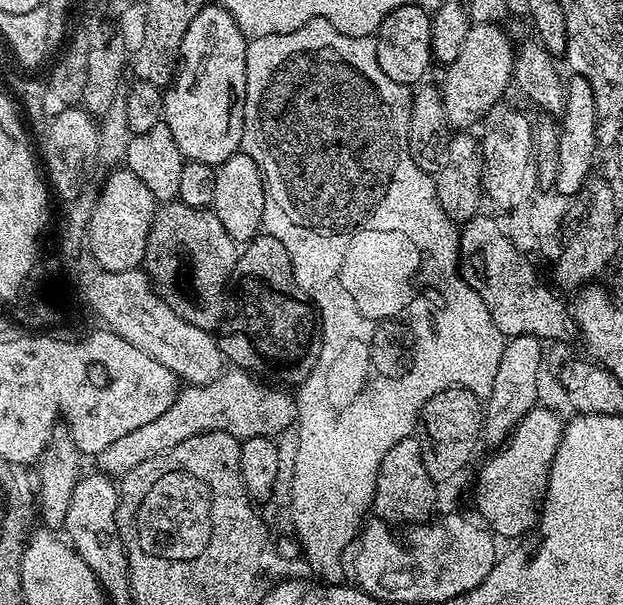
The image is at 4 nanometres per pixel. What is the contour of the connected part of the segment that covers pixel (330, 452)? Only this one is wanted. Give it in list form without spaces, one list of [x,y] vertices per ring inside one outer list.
[[[319,17],[298,27],[298,31],[254,37],[248,42],[246,103],[240,143],[242,152],[250,155],[254,163],[258,163],[264,180],[262,229],[274,239],[278,239],[282,247],[286,247],[286,252],[290,254],[294,279],[298,287],[302,287],[302,291],[310,295],[320,319],[322,351],[318,355],[318,363],[314,363],[314,371],[310,371],[310,375],[299,385],[295,394],[296,416],[301,419],[301,425],[304,427],[297,462],[295,516],[300,537],[308,549],[305,555],[307,564],[317,573],[315,576],[324,583],[340,583],[345,580],[341,569],[341,557],[345,547],[355,539],[365,524],[369,516],[367,513],[373,508],[378,467],[382,459],[386,459],[386,451],[390,451],[394,443],[417,432],[422,407],[426,407],[426,403],[434,399],[438,391],[469,389],[474,396],[487,399],[494,391],[494,375],[498,372],[498,363],[502,360],[502,351],[506,344],[506,338],[500,334],[498,327],[494,327],[494,319],[490,319],[490,311],[486,311],[486,303],[482,303],[478,291],[471,289],[460,276],[458,225],[448,218],[446,211],[442,211],[442,203],[438,203],[433,174],[422,171],[422,167],[418,167],[418,163],[410,159],[408,124],[411,114],[412,93],[409,86],[394,83],[394,79],[389,79],[382,72],[382,67],[378,67],[375,36],[342,35],[342,31],[338,31],[329,21]]]

